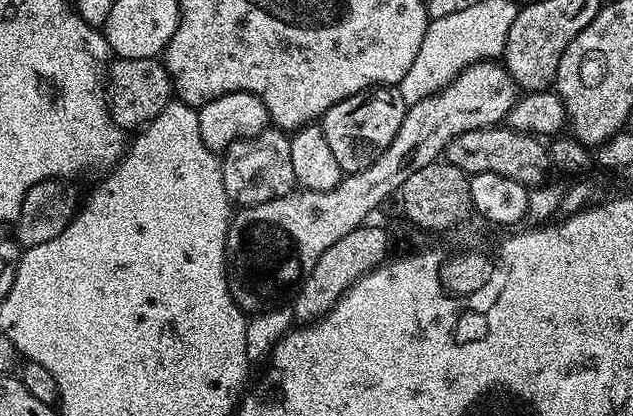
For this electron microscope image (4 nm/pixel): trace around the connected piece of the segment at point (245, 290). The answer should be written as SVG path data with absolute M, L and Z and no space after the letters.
M494 59L477 61L469 65L452 83L448 83L438 93L428 95L409 106L404 115L404 123L400 123L400 131L392 143L364 171L347 173L342 182L332 191L312 191L299 188L297 191L284 195L280 199L272 199L268 203L248 205L239 208L230 218L230 226L226 232L226 268L230 278L230 294L234 302L242 308L247 315L254 315L265 310L270 301L285 285L293 286L295 282L316 267L316 259L332 247L332 243L344 239L361 225L367 224L367 217L375 210L381 210L390 196L401 190L404 179L412 175L412 171L420 171L420 167L428 167L433 161L439 160L445 154L448 143L456 139L456 135L464 135L464 131L488 129L503 124L512 111L512 107L520 100L518 85L510 77L505 64Z

